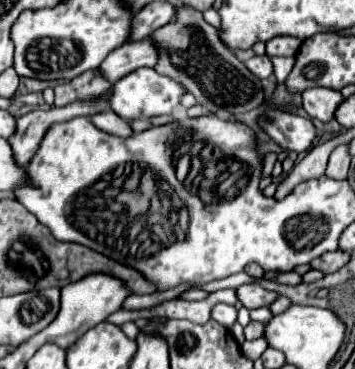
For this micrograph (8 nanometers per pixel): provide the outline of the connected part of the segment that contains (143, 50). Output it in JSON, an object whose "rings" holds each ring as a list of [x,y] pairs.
{"rings":[[[139,40],[131,44],[123,44],[119,50],[113,50],[97,68],[103,78],[107,78],[111,84],[123,78],[125,74],[143,68],[143,66],[155,66],[157,62],[157,50],[151,40]]]}

